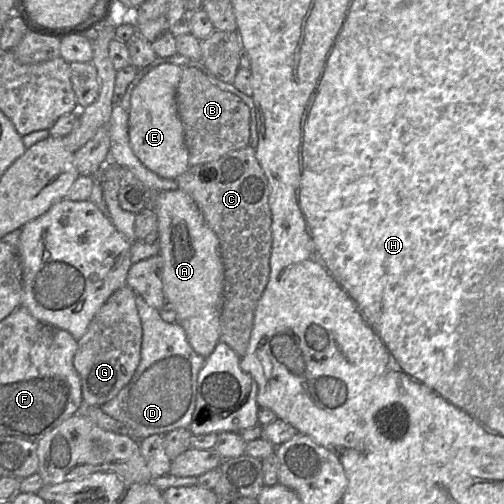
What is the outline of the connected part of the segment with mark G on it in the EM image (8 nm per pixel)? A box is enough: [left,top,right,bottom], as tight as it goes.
[74,285,142,407]

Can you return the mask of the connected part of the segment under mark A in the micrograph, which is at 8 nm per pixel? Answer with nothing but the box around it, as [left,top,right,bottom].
[151,189,224,358]

